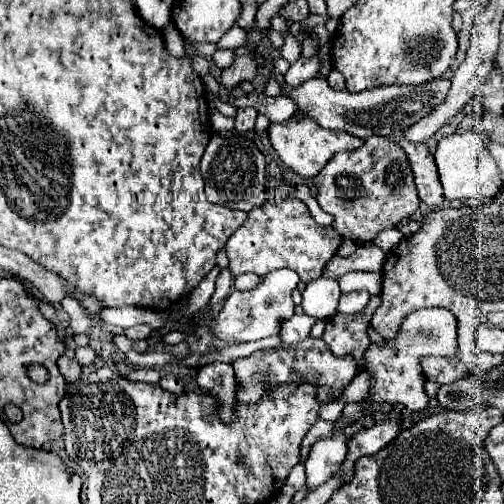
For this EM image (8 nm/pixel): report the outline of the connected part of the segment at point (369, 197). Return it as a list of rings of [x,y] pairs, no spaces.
[[[370,136],[364,146],[354,152],[338,152],[312,182],[320,208],[334,216],[332,228],[342,238],[356,242],[370,242],[378,232],[394,228],[412,216],[420,204],[404,150],[384,136]]]

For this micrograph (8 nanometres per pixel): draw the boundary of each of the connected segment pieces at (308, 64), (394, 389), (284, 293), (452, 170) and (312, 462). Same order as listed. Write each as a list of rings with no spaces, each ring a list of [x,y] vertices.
[[[300,56],[292,66],[290,70],[284,74],[286,78],[286,86],[298,86],[302,84],[304,80],[310,80],[318,74],[320,70],[320,56],[312,56],[312,58],[306,58],[306,56]]]
[[[418,308],[412,310],[398,328],[394,338],[386,338],[382,344],[370,344],[364,352],[364,370],[370,374],[370,392],[368,398],[360,402],[364,416],[372,416],[378,404],[400,404],[410,412],[424,410],[430,402],[430,396],[424,390],[424,372],[420,360],[426,356],[454,358],[458,354],[456,342],[456,318],[446,308]]]
[[[276,270],[264,276],[262,284],[248,292],[234,290],[228,300],[224,302],[224,308],[220,314],[208,324],[210,332],[218,336],[220,340],[226,340],[230,344],[234,342],[254,342],[268,336],[274,336],[280,332],[282,324],[292,318],[294,314],[294,302],[292,302],[292,290],[298,286],[300,278],[292,270]]]
[[[456,132],[450,136],[444,136],[438,142],[436,154],[434,154],[438,176],[444,188],[446,200],[488,200],[498,194],[502,188],[502,178],[498,164],[486,150],[486,144],[476,132]]]
[[[342,422],[340,428],[334,428],[334,432],[328,438],[320,438],[312,444],[310,456],[306,460],[306,484],[308,488],[316,488],[330,480],[340,464],[346,458],[346,436],[344,430],[350,426],[348,422]]]

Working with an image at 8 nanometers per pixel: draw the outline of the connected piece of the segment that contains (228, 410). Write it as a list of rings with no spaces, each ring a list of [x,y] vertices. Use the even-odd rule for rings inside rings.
[[[214,362],[198,370],[196,384],[206,390],[208,394],[216,396],[220,402],[218,418],[226,424],[234,422],[234,404],[236,404],[236,378],[230,364]]]

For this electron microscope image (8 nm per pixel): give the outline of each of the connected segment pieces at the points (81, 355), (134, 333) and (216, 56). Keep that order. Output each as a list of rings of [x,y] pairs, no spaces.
[[[82,346],[82,348],[76,348],[76,358],[82,366],[90,366],[94,360],[96,360],[98,352],[92,348],[92,346]]]
[[[132,326],[124,330],[124,336],[128,336],[130,340],[140,340],[140,338],[148,338],[150,336],[150,328],[148,326]]]
[[[216,50],[216,52],[212,54],[212,62],[214,62],[220,70],[226,70],[228,66],[232,66],[234,56],[236,56],[234,50]]]

